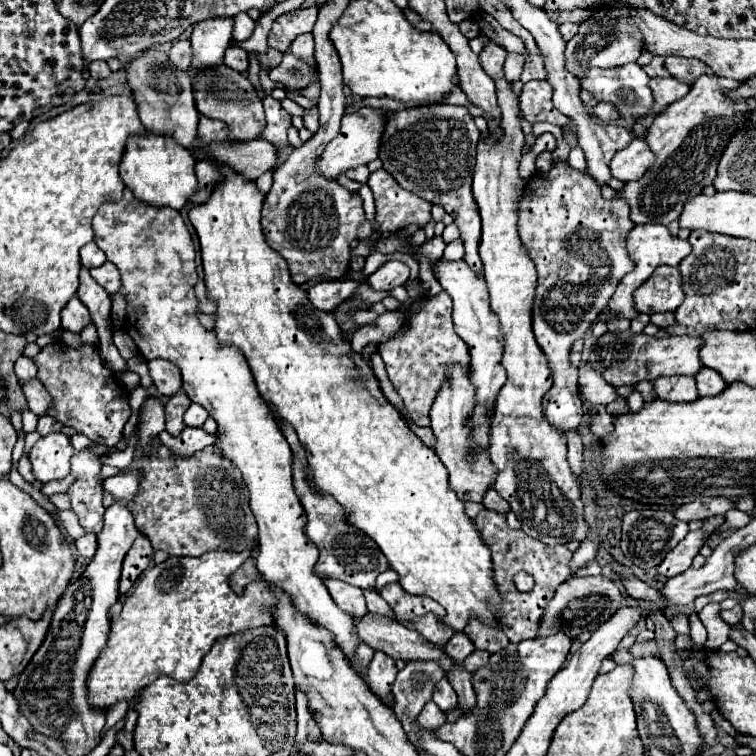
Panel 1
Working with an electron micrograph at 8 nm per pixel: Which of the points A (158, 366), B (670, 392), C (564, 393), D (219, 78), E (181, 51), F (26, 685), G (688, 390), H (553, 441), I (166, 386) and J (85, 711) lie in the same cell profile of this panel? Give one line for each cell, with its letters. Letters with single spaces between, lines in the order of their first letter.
A I
B G
C
D
E
F J
H

